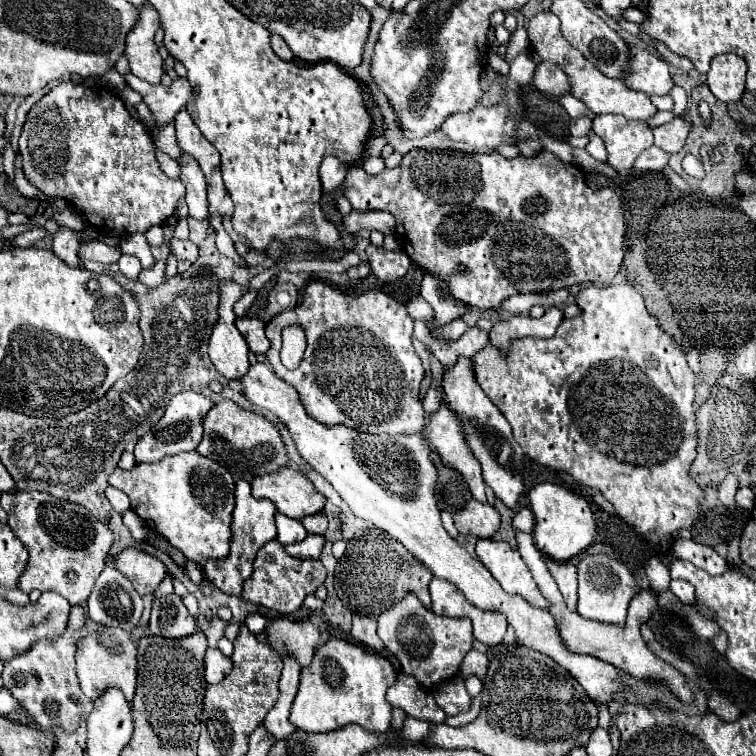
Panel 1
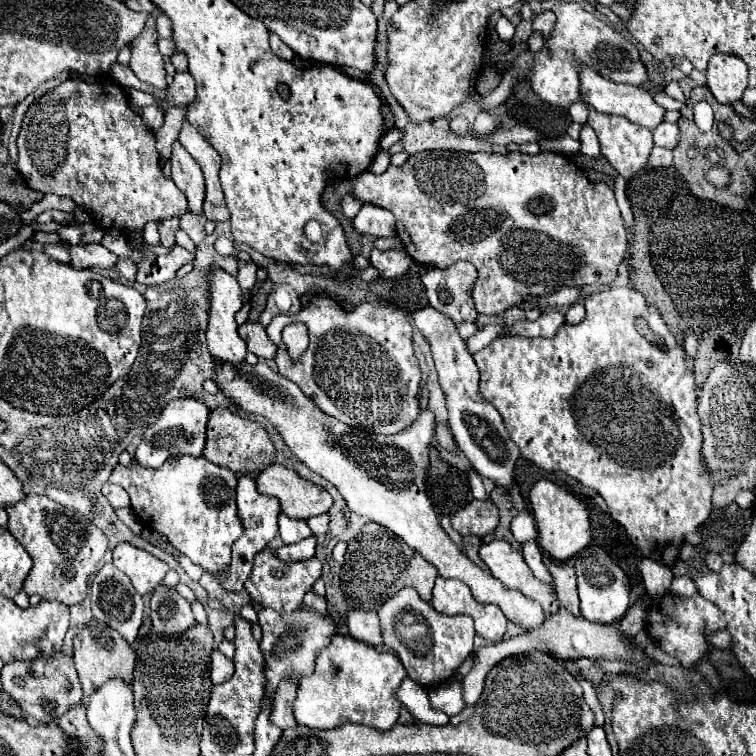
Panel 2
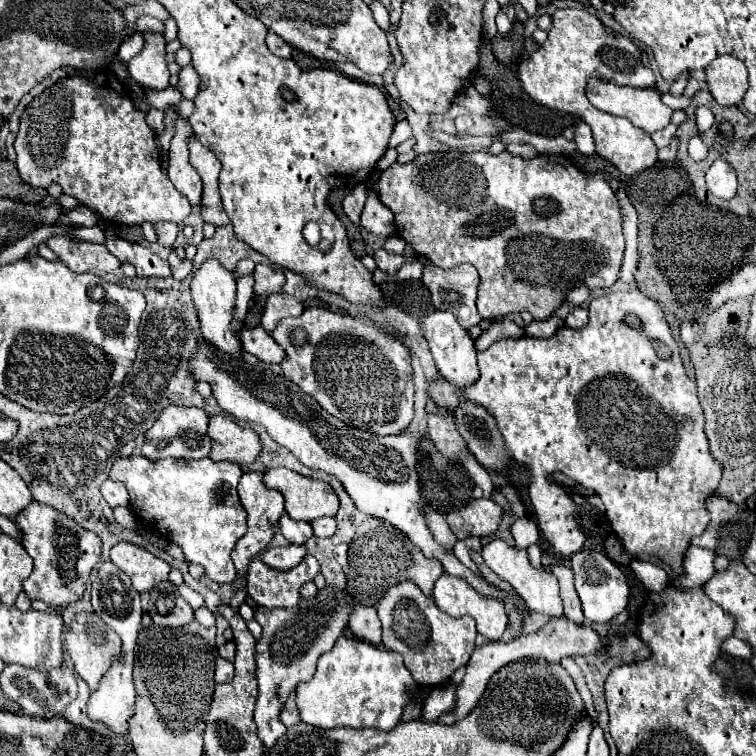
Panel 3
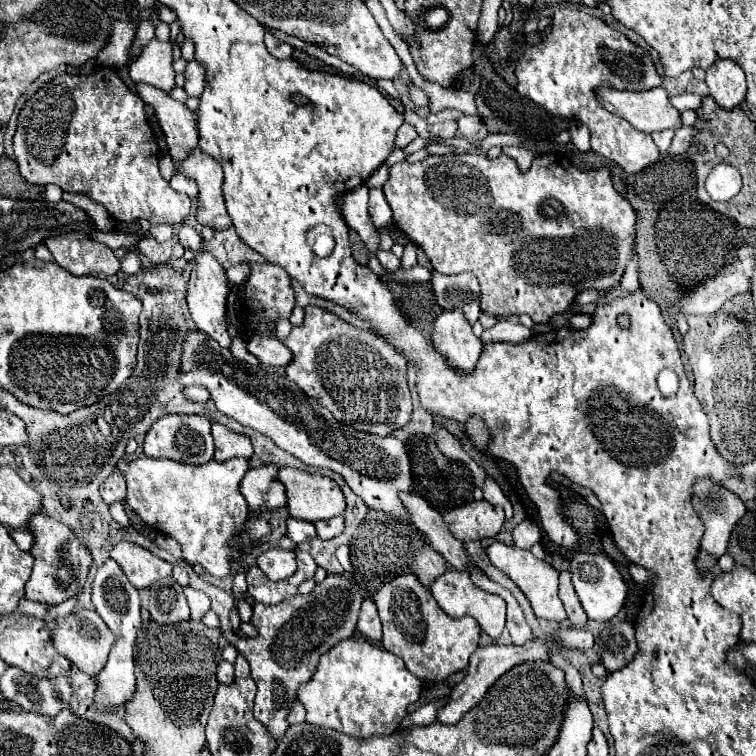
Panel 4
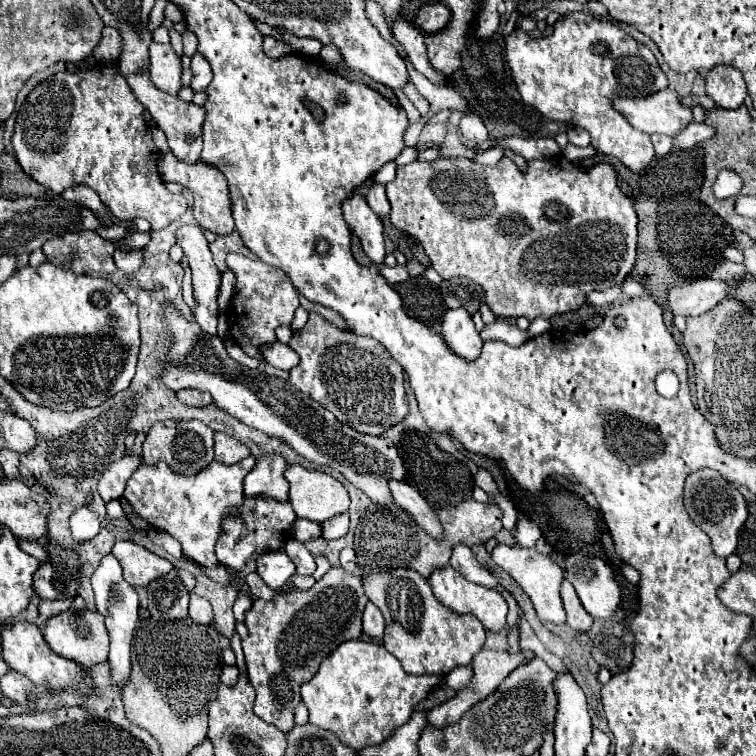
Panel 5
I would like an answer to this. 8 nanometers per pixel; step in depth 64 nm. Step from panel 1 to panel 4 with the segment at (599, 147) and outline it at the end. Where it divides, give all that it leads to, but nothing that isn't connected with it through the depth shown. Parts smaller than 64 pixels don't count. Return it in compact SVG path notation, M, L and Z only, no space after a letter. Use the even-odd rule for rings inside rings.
M572 124L570 126L570 138L572 138L572 144L576 146L576 150L580 150L580 152L590 150L590 132L584 124Z

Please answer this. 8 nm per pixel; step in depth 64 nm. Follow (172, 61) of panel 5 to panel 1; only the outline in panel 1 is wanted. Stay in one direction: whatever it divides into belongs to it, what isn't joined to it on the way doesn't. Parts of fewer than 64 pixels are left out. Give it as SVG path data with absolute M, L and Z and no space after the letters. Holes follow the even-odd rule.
M148 2L138 8L138 24L126 36L124 56L128 58L130 72L150 84L158 84L162 72L162 56L156 50L154 34L160 28L158 12Z

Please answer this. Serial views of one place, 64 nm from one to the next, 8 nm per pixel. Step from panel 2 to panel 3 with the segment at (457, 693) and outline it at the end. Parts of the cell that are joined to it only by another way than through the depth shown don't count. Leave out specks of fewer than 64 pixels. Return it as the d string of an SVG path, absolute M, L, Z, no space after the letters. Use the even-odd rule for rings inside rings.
M444 682L440 686L434 686L426 698L426 706L422 710L422 720L434 722L440 714L452 712L456 706L456 684Z

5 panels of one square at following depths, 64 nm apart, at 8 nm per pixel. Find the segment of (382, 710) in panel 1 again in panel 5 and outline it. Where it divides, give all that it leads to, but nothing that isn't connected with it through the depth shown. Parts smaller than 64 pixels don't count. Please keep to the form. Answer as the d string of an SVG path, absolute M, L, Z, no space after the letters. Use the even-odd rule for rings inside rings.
M346 640L332 656L326 656L316 676L302 684L302 702L314 726L332 730L352 748L378 746L388 740L398 726L408 722L414 706L422 702L442 676L412 676L382 644L366 640Z

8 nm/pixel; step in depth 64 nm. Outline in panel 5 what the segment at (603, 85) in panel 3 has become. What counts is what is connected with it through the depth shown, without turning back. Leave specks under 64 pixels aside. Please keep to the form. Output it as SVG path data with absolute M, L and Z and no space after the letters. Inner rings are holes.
M664 88L642 98L620 96L612 106L640 132L676 136L692 122L692 110L680 106L678 100L680 98L674 90Z

